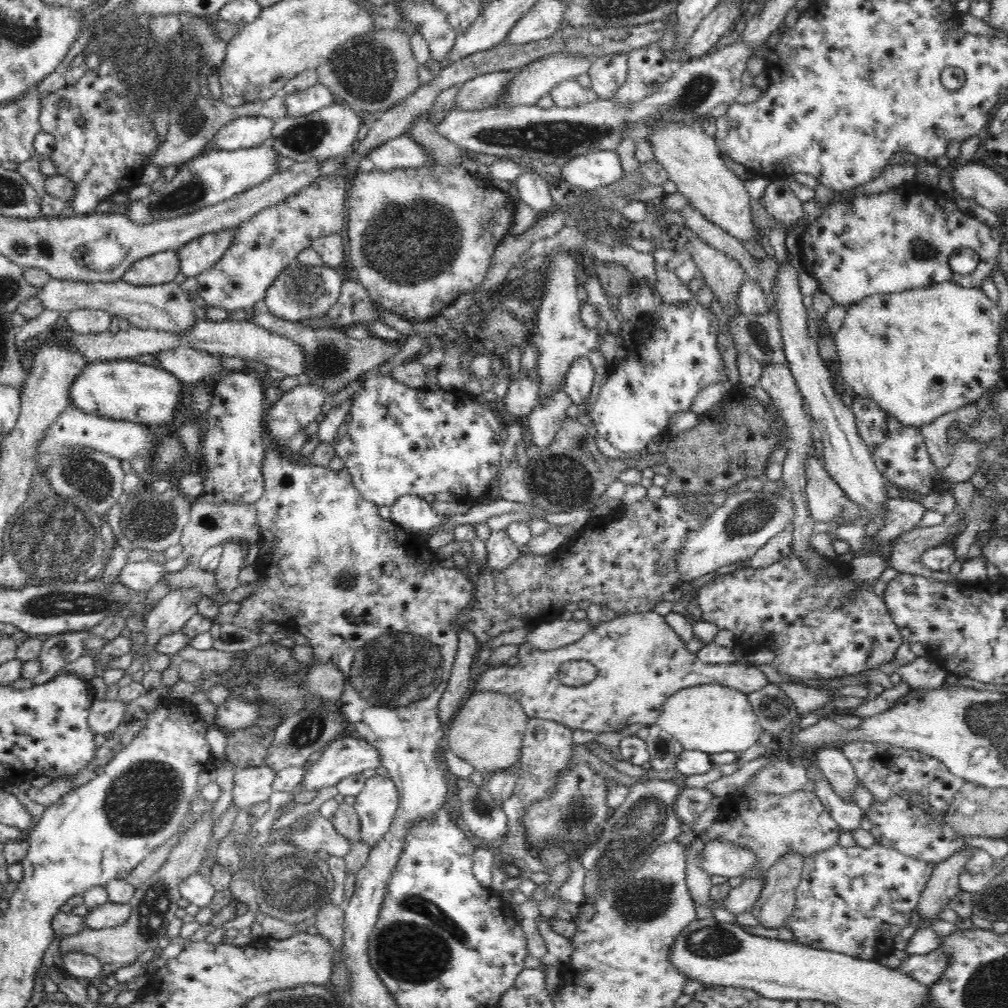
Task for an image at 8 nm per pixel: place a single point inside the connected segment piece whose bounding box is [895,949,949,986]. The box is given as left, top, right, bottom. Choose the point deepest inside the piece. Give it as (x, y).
(925, 968)

